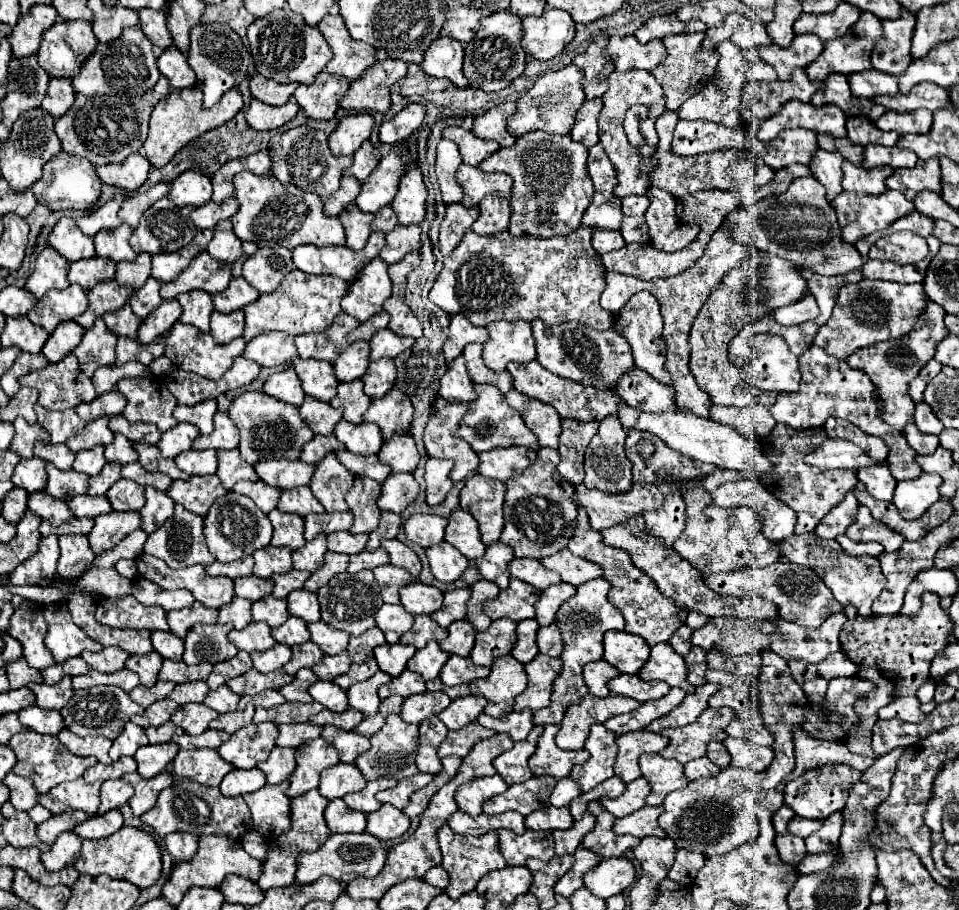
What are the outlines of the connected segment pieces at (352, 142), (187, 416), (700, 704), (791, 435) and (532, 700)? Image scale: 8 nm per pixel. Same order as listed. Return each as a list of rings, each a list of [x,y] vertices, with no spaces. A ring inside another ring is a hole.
[[[349,114],[341,118],[335,132],[329,136],[329,148],[337,156],[353,156],[373,130],[371,114]]]
[[[205,400],[205,402],[195,404],[195,406],[177,406],[173,416],[179,422],[193,422],[199,428],[199,432],[205,436],[205,434],[213,432],[215,412],[217,412],[217,402]]]
[[[703,684],[703,686],[697,686],[693,694],[687,694],[683,698],[683,702],[673,708],[673,712],[661,716],[659,720],[653,720],[647,730],[653,730],[653,732],[659,732],[663,728],[677,728],[677,726],[685,726],[685,724],[691,724],[695,722],[701,712],[707,708],[707,700],[719,690],[719,684]]]
[[[775,424],[773,432],[761,440],[761,450],[769,460],[773,460],[773,472],[769,476],[757,478],[769,492],[773,492],[781,502],[785,502],[789,508],[795,510],[797,514],[797,524],[795,532],[805,534],[811,532],[817,522],[833,508],[837,506],[845,494],[857,486],[857,472],[855,470],[819,470],[809,464],[805,464],[805,454],[815,452],[817,446],[825,440],[825,430],[823,428],[813,428],[805,432],[797,432],[785,424]]]
[[[539,654],[535,660],[525,664],[525,670],[527,670],[529,684],[515,698],[515,710],[547,708],[551,702],[553,680],[561,674],[561,658]]]

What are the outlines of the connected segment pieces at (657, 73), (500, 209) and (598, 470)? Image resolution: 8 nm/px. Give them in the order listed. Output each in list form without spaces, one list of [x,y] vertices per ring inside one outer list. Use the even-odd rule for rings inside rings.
[[[695,32],[695,34],[671,34],[663,40],[669,56],[655,70],[651,70],[651,74],[657,78],[657,82],[665,92],[667,110],[677,110],[687,98],[705,88],[705,84],[709,84],[709,80],[715,76],[715,66],[719,62],[719,56],[715,50],[701,48],[703,38],[705,32]]]
[[[487,196],[479,204],[481,216],[473,222],[471,230],[479,234],[497,234],[505,232],[509,228],[509,216],[511,216],[511,202],[503,196]]]
[[[607,416],[599,424],[599,432],[587,446],[585,452],[585,480],[587,488],[597,488],[601,492],[629,492],[631,488],[631,460],[625,456],[625,430],[621,428],[617,416]]]

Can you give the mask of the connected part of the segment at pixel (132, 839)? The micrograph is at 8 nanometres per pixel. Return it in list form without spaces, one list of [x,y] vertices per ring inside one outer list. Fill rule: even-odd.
[[[121,826],[113,836],[101,838],[101,840],[83,840],[81,854],[75,862],[75,870],[79,874],[89,874],[89,876],[109,876],[117,880],[127,880],[135,884],[137,888],[147,888],[155,884],[161,876],[161,854],[155,844],[155,840],[139,828],[129,828]]]

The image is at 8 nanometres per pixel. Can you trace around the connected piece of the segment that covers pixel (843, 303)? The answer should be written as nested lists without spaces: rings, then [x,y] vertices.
[[[859,280],[855,284],[843,284],[835,298],[835,308],[827,324],[823,324],[815,336],[815,344],[827,354],[845,360],[853,350],[909,336],[913,326],[925,312],[927,296],[923,284],[899,284],[889,280]]]

